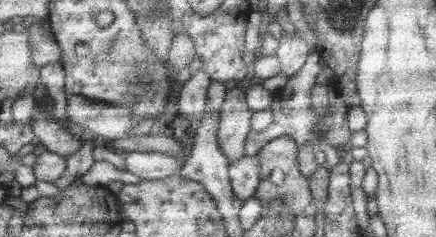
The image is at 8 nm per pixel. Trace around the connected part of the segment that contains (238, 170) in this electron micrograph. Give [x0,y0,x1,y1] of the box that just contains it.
[231,157,261,203]

